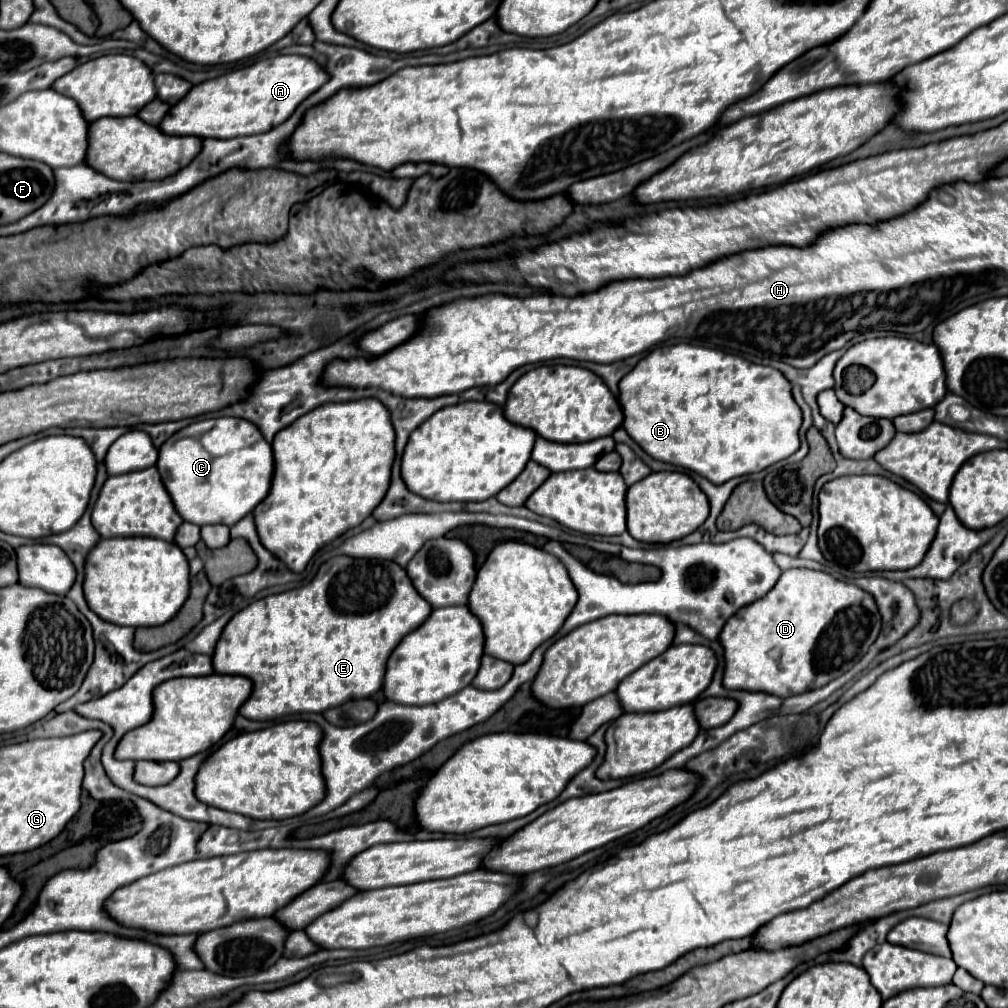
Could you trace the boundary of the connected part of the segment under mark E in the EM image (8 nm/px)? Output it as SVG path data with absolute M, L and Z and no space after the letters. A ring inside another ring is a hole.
M336 556L336 558L326 560L320 566L320 570L316 572L314 580L308 582L306 586L294 588L294 590L288 590L282 594L272 594L264 600L256 600L250 606L246 606L244 610L240 610L238 614L234 614L234 618L226 624L222 638L218 638L218 646L216 646L214 656L212 656L212 666L214 666L216 674L238 674L238 676L246 676L252 680L252 694L240 706L240 714L248 720L276 720L282 716L292 716L292 714L302 714L302 712L324 712L328 708L342 706L348 700L368 698L368 696L376 694L382 688L382 674L386 672L386 658L390 656L394 646L398 646L398 642L404 638L404 634L410 634L410 630L420 626L428 618L430 612L432 612L430 604L414 590L406 570L400 568L396 562Z

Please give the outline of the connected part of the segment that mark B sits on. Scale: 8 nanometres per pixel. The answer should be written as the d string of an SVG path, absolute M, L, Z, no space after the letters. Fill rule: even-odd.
M692 344L660 346L642 358L620 382L620 406L624 410L622 426L652 458L682 466L714 484L722 484L736 476L760 472L798 450L802 412L790 390L790 382L772 366L754 364L736 354Z

